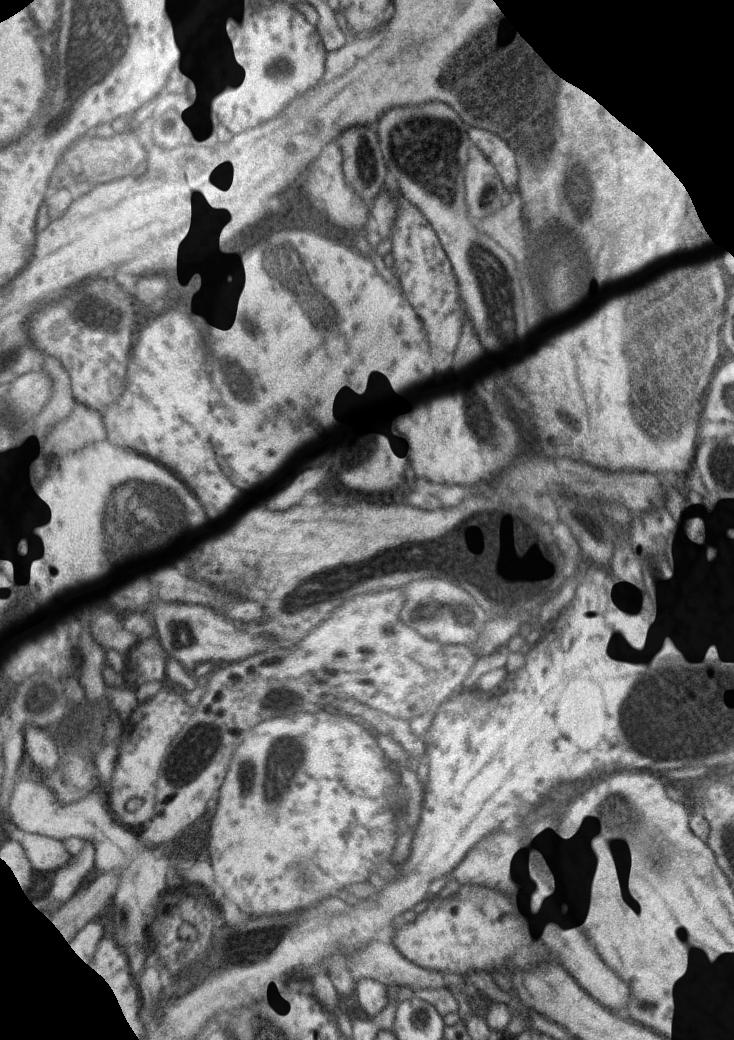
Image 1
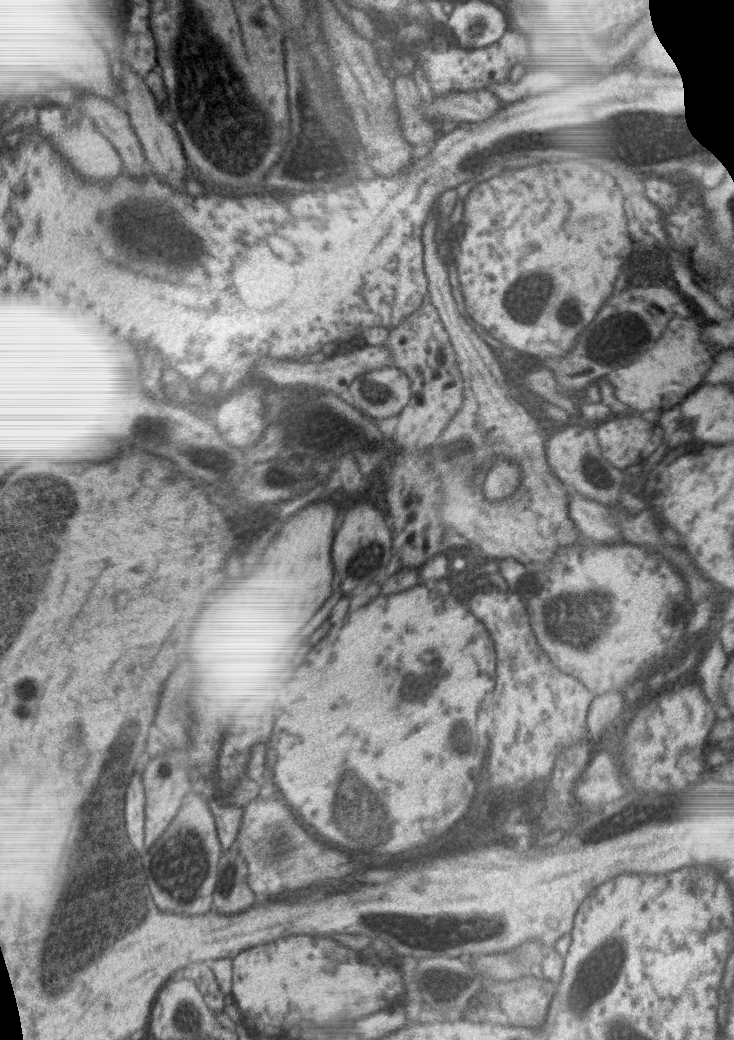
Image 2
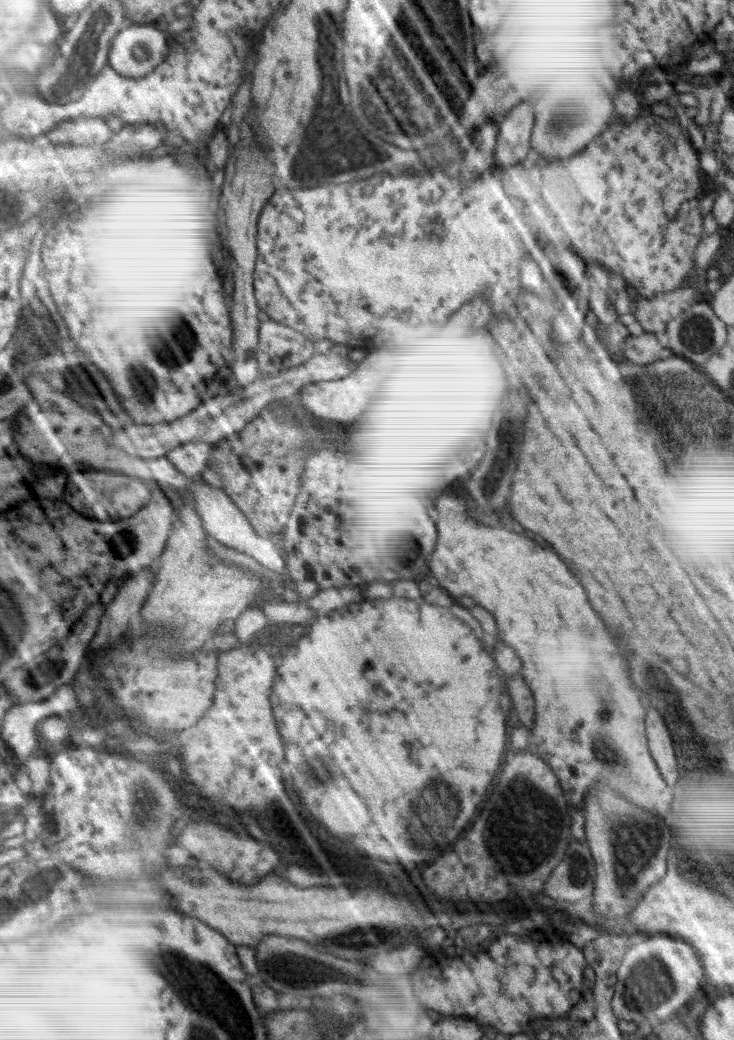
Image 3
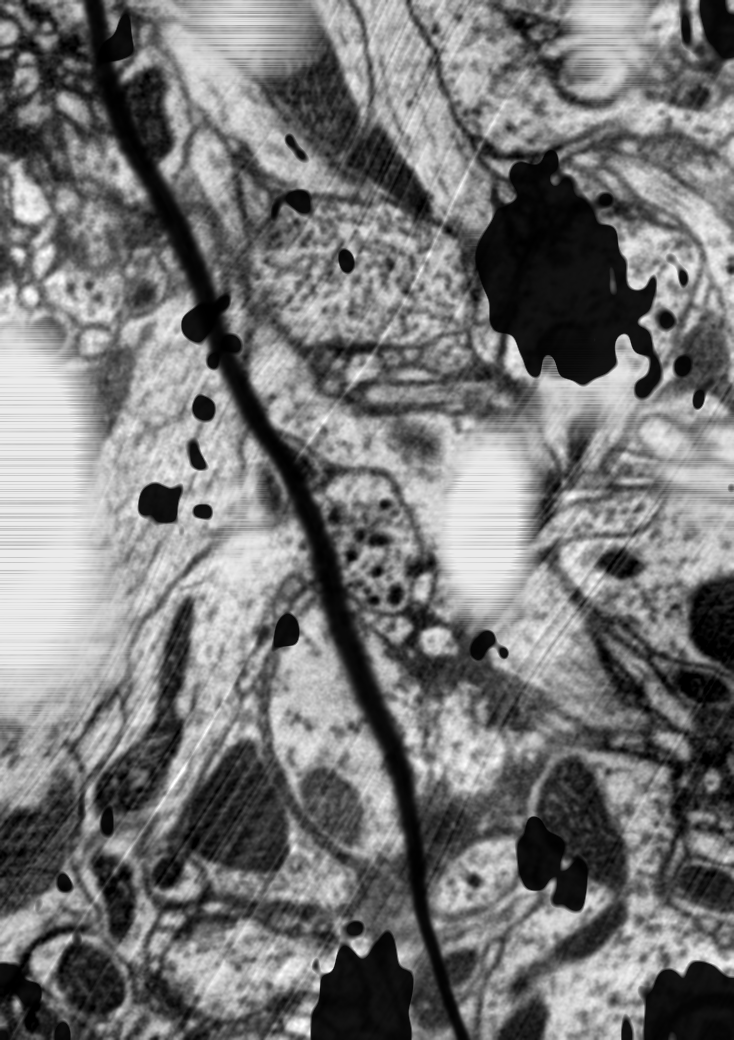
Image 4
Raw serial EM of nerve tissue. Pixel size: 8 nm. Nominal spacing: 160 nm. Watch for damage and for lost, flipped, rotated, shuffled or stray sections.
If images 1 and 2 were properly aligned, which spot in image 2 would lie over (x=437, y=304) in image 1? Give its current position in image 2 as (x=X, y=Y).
(x=239, y=728)

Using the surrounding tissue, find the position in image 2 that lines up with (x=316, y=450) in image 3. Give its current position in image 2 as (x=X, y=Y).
(x=421, y=432)

